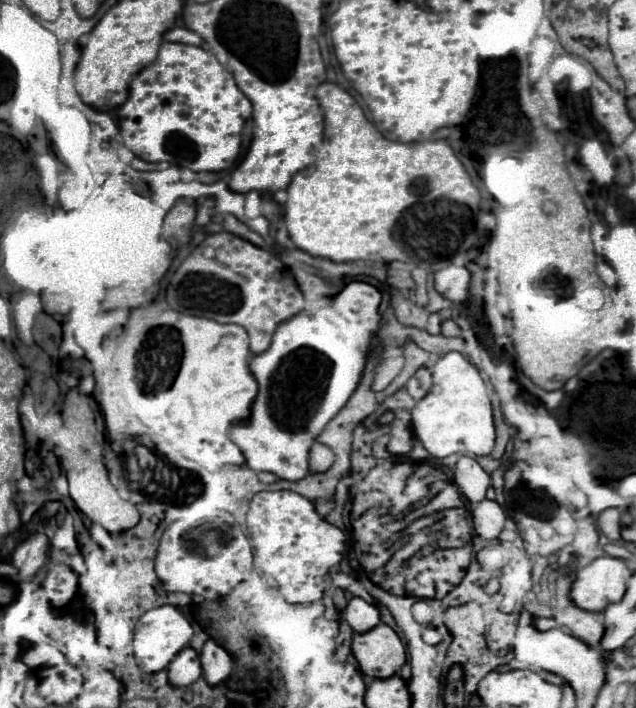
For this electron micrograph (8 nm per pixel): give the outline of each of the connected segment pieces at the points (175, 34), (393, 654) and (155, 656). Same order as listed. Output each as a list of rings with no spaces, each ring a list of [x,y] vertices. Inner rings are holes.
[[[181,26],[167,30],[167,32],[163,34],[163,40],[167,40],[167,42],[183,42],[183,44],[193,44],[193,46],[199,46],[199,44],[201,44],[201,38],[199,38],[195,32],[187,30],[187,28],[181,28]]]
[[[379,624],[363,634],[353,634],[351,650],[363,674],[371,678],[389,678],[405,664],[405,648],[387,624]]]
[[[159,606],[149,612],[145,612],[135,628],[135,642],[133,642],[133,654],[137,660],[137,666],[143,672],[159,672],[165,670],[167,664],[189,644],[193,636],[193,627],[179,608],[175,606]]]

